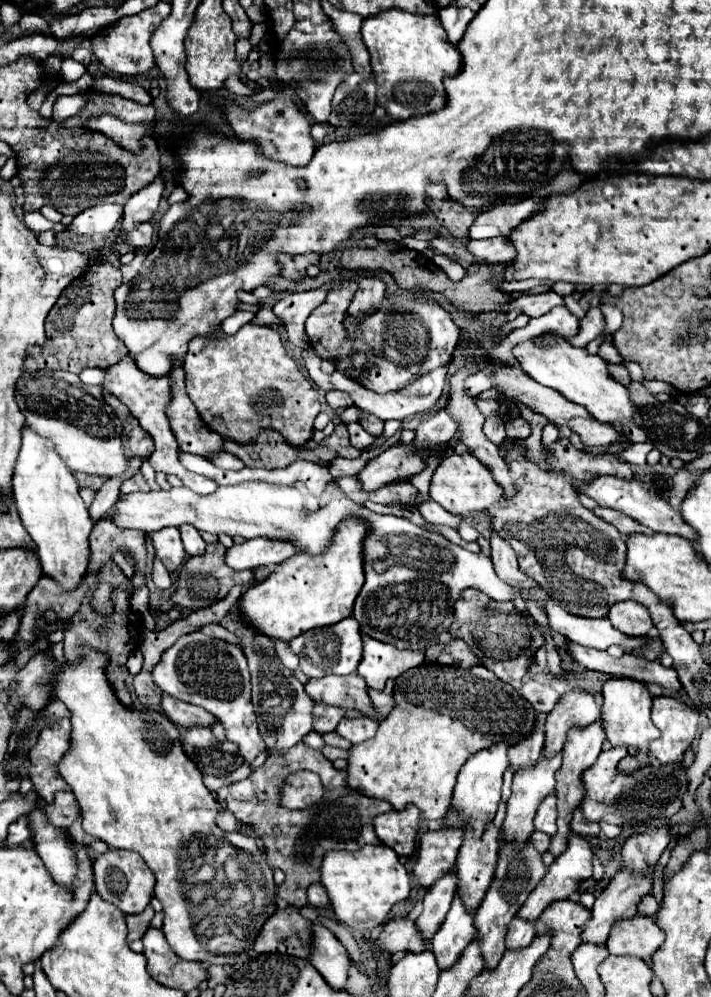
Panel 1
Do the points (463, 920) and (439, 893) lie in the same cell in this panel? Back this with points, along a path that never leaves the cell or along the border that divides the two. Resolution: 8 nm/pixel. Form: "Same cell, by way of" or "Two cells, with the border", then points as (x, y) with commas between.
Two cells, with the border (429, 944), (433, 935), (439, 930), (441, 923), (445, 920), (451, 908), (451, 903), (457, 894)

